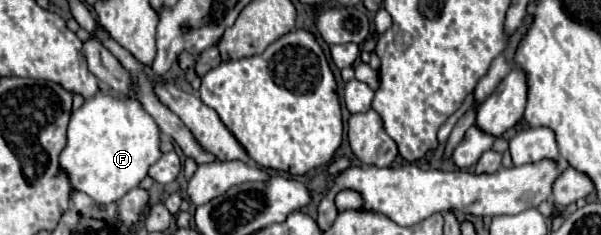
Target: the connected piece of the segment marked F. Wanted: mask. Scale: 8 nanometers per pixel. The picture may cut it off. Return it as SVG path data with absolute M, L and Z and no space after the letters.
M99 89L77 111L67 127L67 147L59 161L69 173L73 189L87 193L93 201L109 205L137 187L149 167L161 157L161 131L153 117L133 97L115 95L111 89Z

